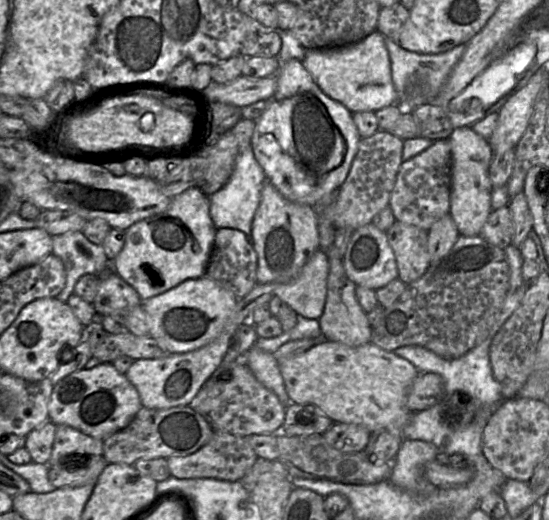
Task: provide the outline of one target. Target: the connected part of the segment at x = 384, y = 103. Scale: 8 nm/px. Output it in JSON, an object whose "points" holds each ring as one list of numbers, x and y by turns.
{"points":[[378,30,361,41,344,47,308,49,302,63,322,91,352,113,376,112,397,103,385,37]]}

